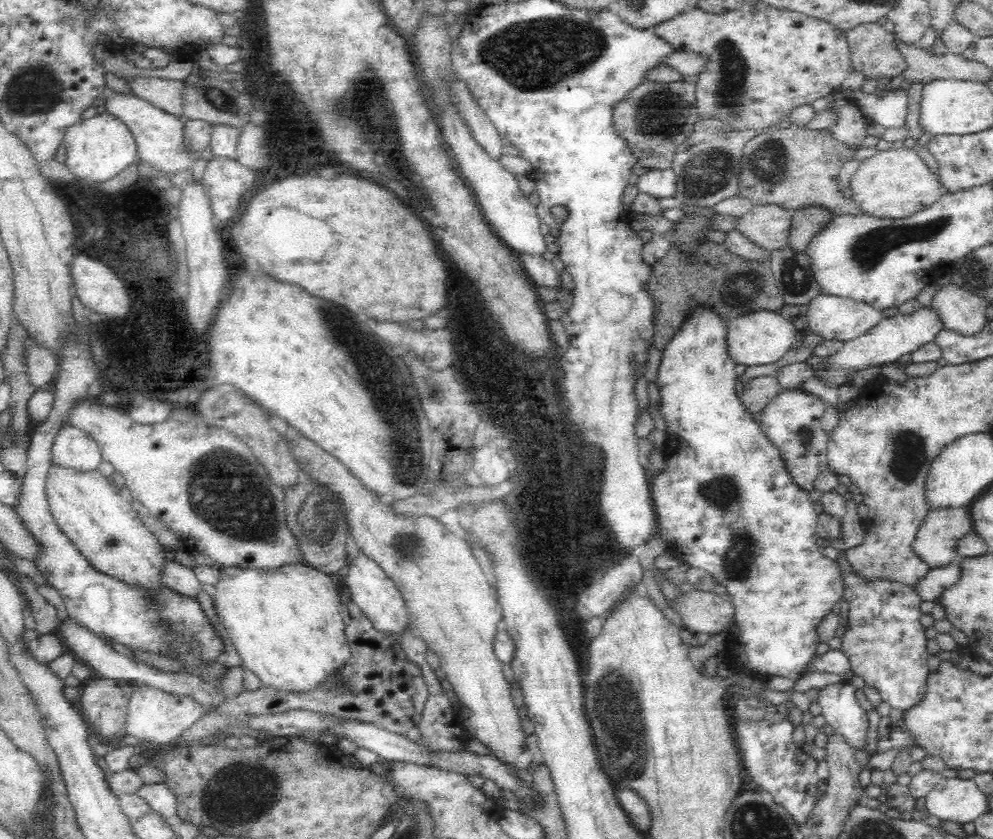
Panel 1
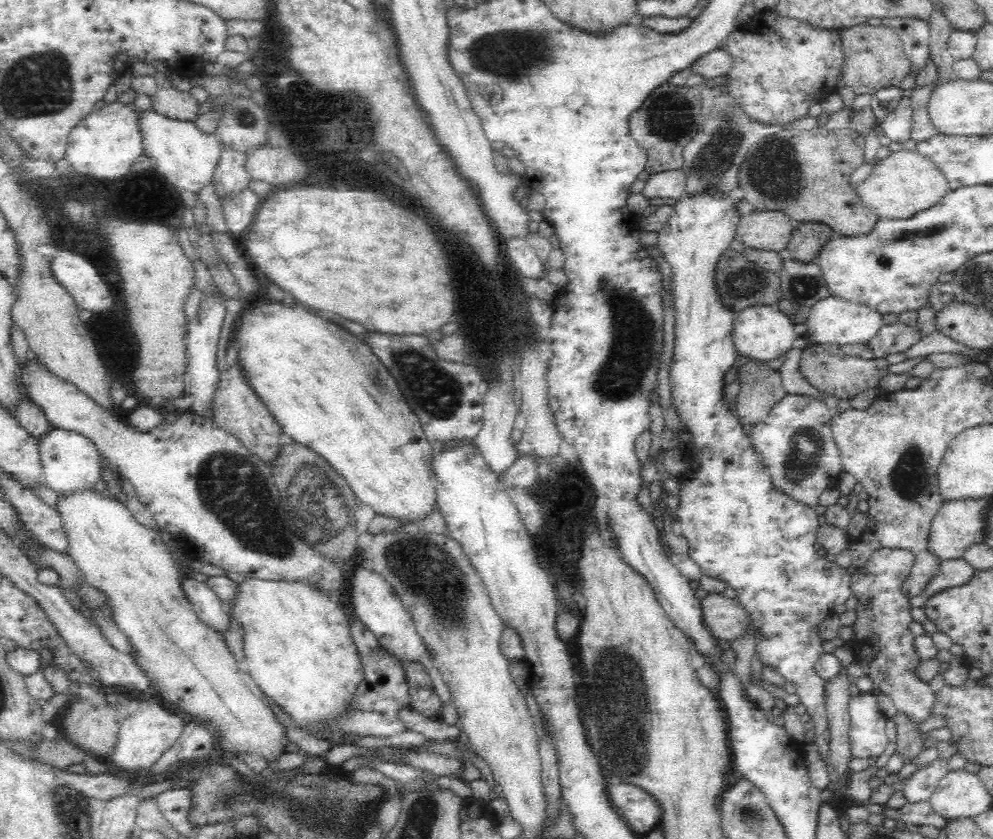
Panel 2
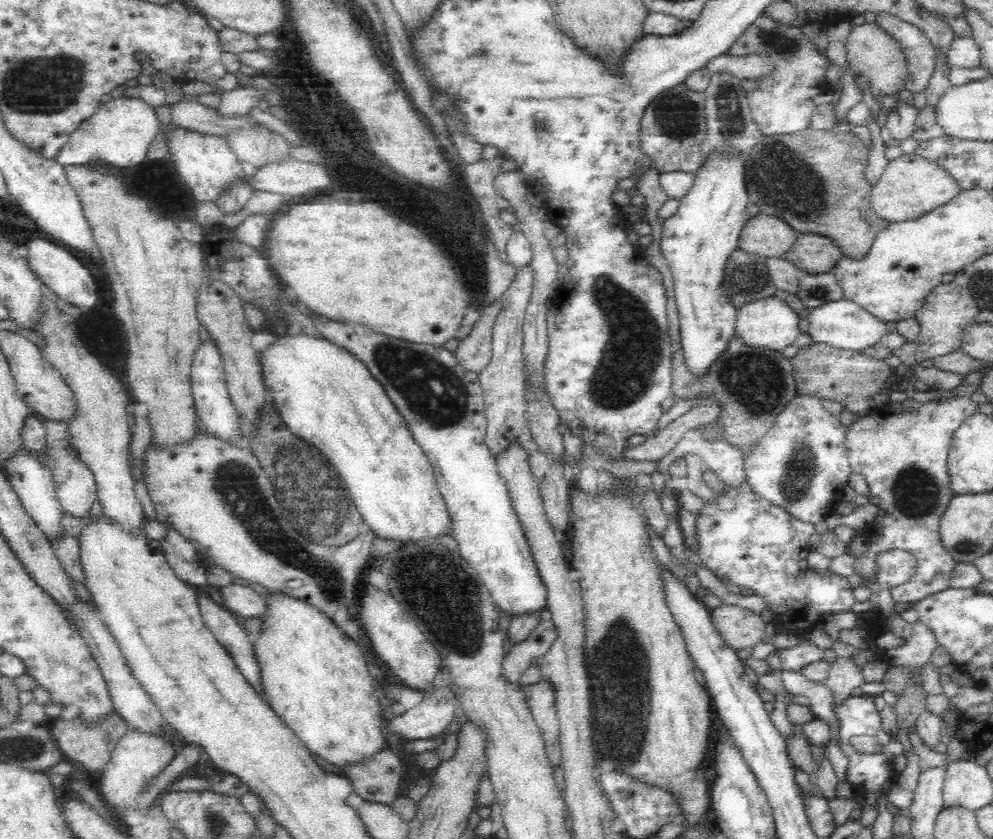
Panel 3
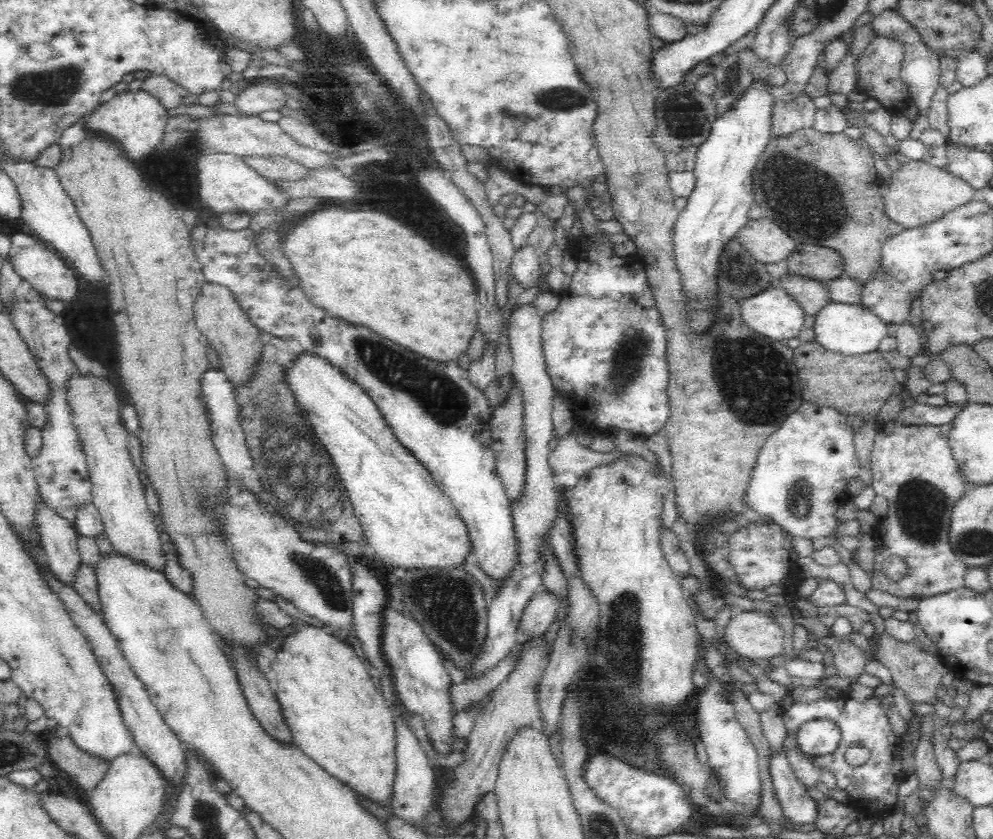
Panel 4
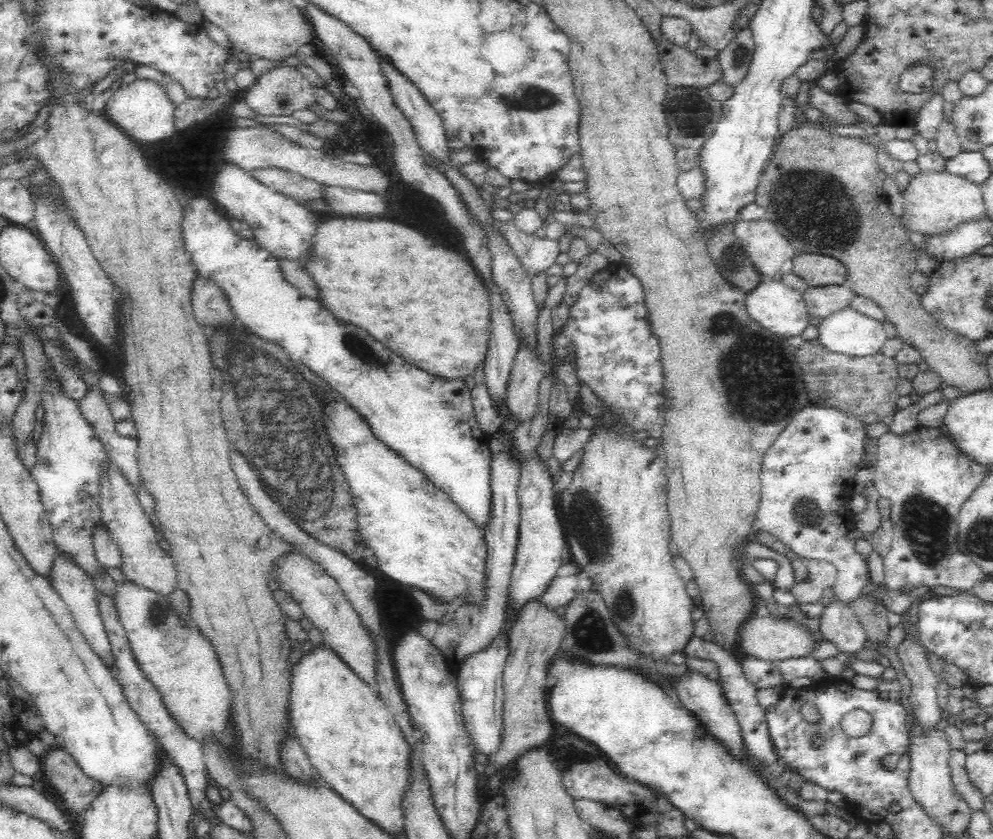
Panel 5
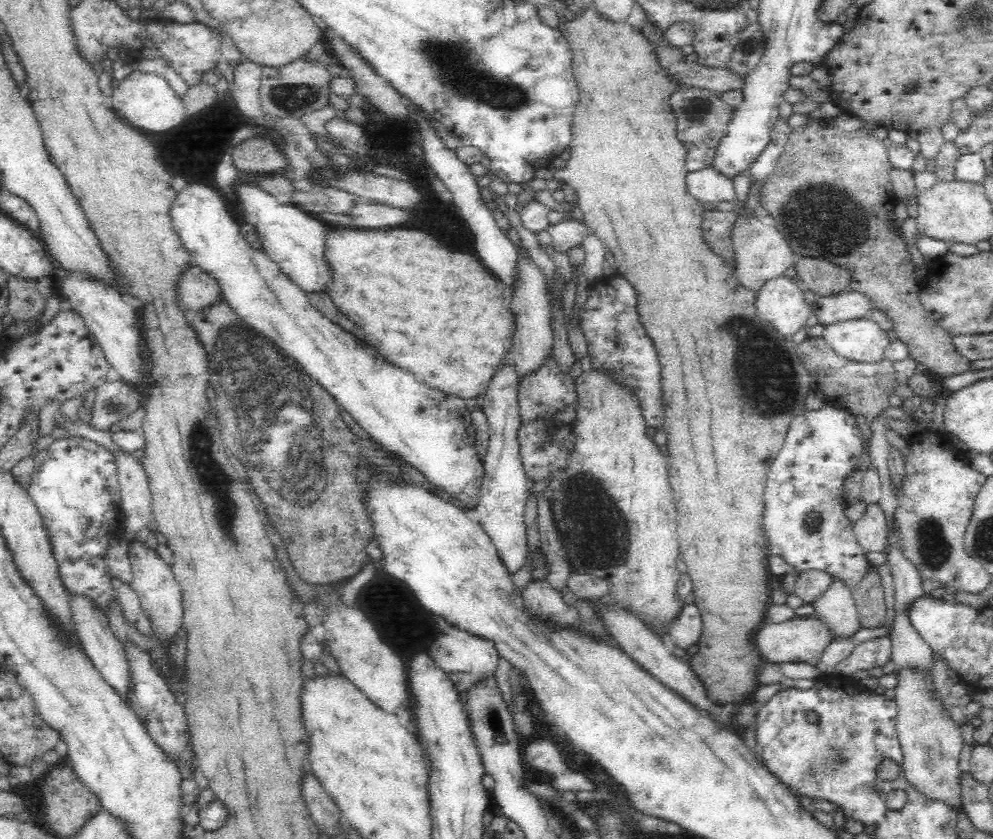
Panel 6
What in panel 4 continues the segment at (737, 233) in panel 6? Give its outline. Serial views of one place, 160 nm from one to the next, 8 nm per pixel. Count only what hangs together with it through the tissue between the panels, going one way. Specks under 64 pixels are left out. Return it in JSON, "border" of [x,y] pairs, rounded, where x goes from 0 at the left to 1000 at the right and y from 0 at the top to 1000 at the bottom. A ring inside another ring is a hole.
{"border":[[[773,259],[755,261],[740,285],[770,316],[792,309],[802,296],[802,285]]]}

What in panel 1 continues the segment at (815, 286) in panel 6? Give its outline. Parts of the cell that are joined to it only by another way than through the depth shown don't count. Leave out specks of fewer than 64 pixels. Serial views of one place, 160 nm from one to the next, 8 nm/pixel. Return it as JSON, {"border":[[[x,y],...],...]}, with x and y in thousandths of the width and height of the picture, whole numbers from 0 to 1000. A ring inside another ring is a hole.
{"border":[[[812,244],[797,250],[799,261],[795,292],[802,300],[810,299],[816,285],[840,260],[840,253],[826,244]]]}

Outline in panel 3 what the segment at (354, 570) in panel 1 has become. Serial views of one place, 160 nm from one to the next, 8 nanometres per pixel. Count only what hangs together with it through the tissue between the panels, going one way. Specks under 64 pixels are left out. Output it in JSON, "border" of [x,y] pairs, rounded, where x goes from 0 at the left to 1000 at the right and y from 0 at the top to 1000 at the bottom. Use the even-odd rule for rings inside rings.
{"border":[[[372,690],[365,696],[365,708],[362,710],[361,739],[375,768],[375,775],[379,777],[379,784],[390,790],[395,809],[402,810],[406,818],[427,825],[445,796],[445,785],[439,771],[425,756],[421,745],[407,729],[403,716],[393,704],[379,698]]]}

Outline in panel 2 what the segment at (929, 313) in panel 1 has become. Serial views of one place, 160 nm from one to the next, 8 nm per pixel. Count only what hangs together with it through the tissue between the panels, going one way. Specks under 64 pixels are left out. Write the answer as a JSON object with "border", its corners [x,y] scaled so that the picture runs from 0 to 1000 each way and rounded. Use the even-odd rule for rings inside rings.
{"border":[[[902,383],[900,386],[890,385],[871,411],[879,427],[892,427],[896,422],[914,417],[916,412],[926,408],[928,402],[928,395],[923,386],[916,387]]]}

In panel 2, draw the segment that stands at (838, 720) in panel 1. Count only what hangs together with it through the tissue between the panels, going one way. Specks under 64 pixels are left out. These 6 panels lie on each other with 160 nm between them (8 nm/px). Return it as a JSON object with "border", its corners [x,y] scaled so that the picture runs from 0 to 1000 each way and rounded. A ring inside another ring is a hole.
{"border":[[[878,825],[856,830],[856,889],[860,903],[884,903],[894,889],[891,862],[894,858]]]}

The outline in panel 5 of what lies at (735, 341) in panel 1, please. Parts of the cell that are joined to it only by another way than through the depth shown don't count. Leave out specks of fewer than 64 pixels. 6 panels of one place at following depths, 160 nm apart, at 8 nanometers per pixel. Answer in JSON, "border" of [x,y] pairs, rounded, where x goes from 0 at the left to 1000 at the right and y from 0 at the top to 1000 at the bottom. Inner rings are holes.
{"border":[[[768,334],[759,346],[751,349],[750,364],[754,378],[767,391],[774,393],[785,403],[804,400],[815,387],[816,375],[809,360],[808,349],[792,341],[788,335]]]}

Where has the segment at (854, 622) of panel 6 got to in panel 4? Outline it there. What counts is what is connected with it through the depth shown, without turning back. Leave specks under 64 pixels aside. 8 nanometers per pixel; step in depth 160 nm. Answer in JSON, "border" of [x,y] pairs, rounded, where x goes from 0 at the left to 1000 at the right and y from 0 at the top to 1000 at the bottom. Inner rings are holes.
{"border":[[[853,762],[842,768],[839,793],[842,806],[862,814],[866,803],[872,802],[873,787],[873,781],[865,772],[858,770]]]}

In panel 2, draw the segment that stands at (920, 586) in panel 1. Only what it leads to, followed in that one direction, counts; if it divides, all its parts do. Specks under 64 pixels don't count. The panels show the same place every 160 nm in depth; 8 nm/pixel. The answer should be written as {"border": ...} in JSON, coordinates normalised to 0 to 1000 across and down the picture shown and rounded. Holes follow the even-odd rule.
{"border":[[[969,664],[964,666],[951,667],[946,672],[945,682],[937,689],[931,703],[926,708],[917,710],[916,719],[919,723],[930,723],[935,713],[939,714],[942,708],[973,696],[982,677],[973,670]]]}

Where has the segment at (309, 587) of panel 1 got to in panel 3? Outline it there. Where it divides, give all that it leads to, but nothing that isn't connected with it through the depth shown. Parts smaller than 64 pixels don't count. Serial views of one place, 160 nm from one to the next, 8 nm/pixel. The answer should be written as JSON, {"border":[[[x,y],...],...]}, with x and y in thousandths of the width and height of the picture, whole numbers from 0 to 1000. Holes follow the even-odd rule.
{"border":[[[280,702],[265,710],[267,726],[262,734],[264,749],[254,758],[255,782],[262,795],[263,825],[266,834],[296,871],[308,892],[336,912],[347,912],[385,894],[390,887],[384,871],[383,837],[377,830],[376,813],[367,784],[367,776],[354,760],[338,747],[334,735],[310,719],[308,714],[290,709]]]}

